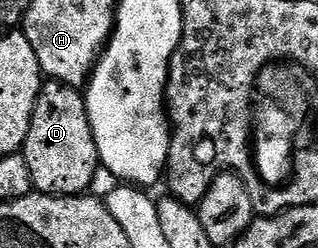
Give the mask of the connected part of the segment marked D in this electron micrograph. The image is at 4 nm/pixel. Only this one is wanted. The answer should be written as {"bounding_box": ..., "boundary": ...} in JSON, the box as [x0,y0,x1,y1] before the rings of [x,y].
{"bounding_box":[20,82,100,196],"boundary":[[[43,82],[30,132],[20,153],[28,161],[35,192],[61,196],[87,194],[100,172],[100,160],[88,121],[85,94],[63,83]]]}

